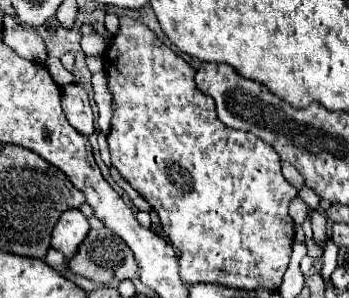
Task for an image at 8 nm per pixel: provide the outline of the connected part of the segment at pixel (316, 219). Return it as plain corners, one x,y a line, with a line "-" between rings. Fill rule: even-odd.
310,209
310,219
312,219
312,231
314,231
314,239
322,245
328,237
326,237
326,215
322,215
320,211
312,211

